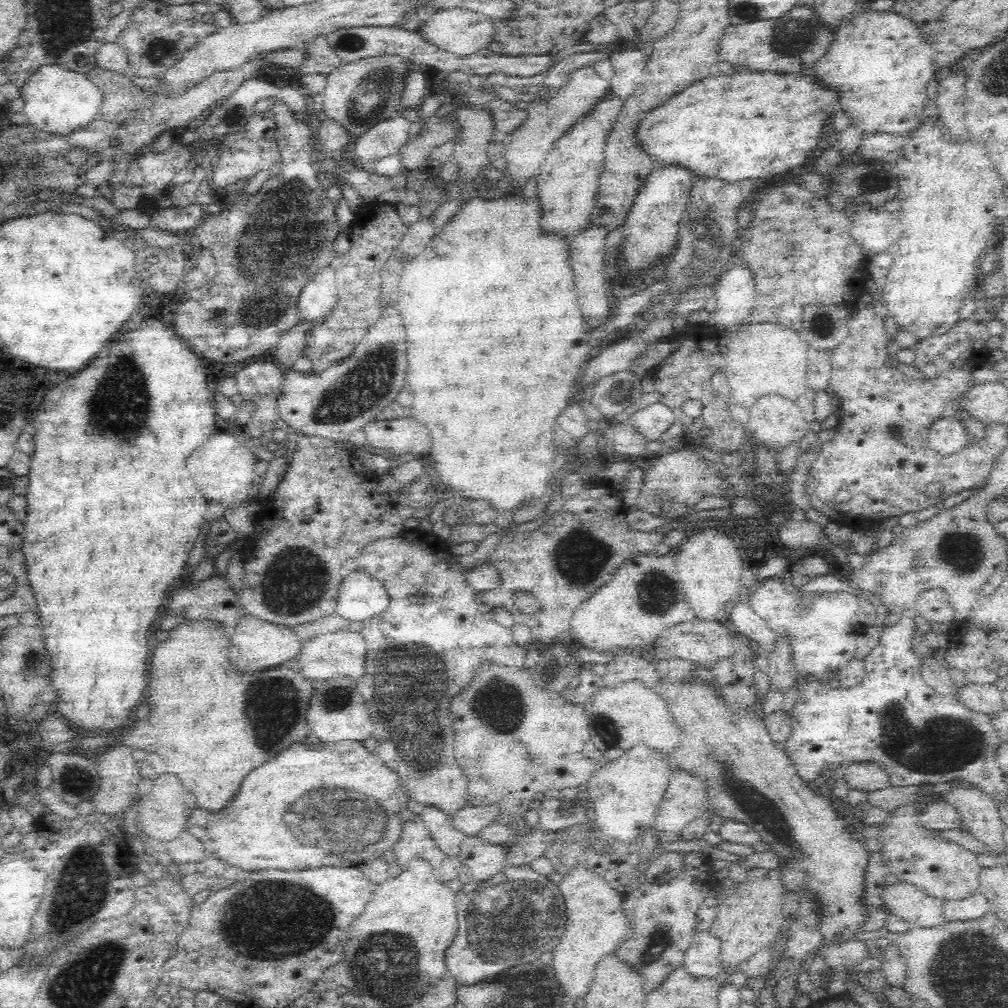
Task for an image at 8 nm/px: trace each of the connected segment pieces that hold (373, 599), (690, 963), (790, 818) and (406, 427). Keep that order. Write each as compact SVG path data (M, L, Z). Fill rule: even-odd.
M346 572L336 610L351 622L364 622L386 612L390 601L382 581L360 572Z
M707 930L692 936L683 958L683 969L692 978L714 978L720 975L719 940Z
M664 656L656 660L654 666L658 674L656 688L680 730L680 744L672 756L676 764L690 770L690 774L704 785L706 806L718 816L752 826L762 835L762 840L772 846L774 852L791 858L788 866L780 872L781 882L787 890L796 891L800 885L810 885L816 889L820 901L824 903L822 933L826 941L850 938L856 934L856 930L866 920L863 910L857 906L857 898L861 893L861 880L868 857L864 846L851 840L851 831L855 825L848 819L840 818L832 809L831 800L825 798L822 792L814 787L809 788L800 780L784 750L772 744L757 709L742 706L733 710L729 706L714 671L700 666L696 661L688 662L678 656Z
M413 416L368 422L364 432L367 443L395 456L412 454L419 457L429 450L429 432Z

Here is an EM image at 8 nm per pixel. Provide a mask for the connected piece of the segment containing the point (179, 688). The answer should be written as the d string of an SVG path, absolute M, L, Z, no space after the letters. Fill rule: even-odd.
M194 621L172 629L168 642L162 642L150 660L150 720L135 719L121 735L119 743L132 750L140 748L160 754L168 772L172 770L182 780L184 788L194 794L196 806L208 814L226 810L236 798L242 780L254 768L272 760L292 744L304 742L310 734L308 710L314 696L312 682L306 680L302 672L290 668L272 668L268 674L265 674L267 670L247 672L243 678L238 678L228 664L229 644L222 630L216 629L212 623Z

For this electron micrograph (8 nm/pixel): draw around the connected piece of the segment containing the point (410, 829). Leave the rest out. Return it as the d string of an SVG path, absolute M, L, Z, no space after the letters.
M420 815L414 820L406 821L404 830L394 848L395 862L403 872L410 866L412 860L424 860L435 871L438 870L445 856L432 841L431 834L427 831Z

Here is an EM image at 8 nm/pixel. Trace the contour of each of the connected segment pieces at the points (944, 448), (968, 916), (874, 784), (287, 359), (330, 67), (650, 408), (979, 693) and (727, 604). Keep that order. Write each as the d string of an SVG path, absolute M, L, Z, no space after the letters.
M958 416L941 417L929 428L929 447L946 456L958 453L970 440L970 434Z
M979 891L966 900L944 901L944 916L950 922L974 922L991 912L987 898Z
M876 762L849 765L844 770L842 778L850 790L866 794L884 790L891 785L889 774Z
M302 320L297 326L285 332L280 342L273 346L275 353L272 355L271 360L281 369L290 369L300 356L304 356L303 348L307 333L310 331L310 326L306 326L304 322Z
M324 36L306 43L305 46L310 53L310 58L302 64L302 74L320 74L327 78L331 72L342 65L341 58L329 47Z
M660 401L636 410L628 422L647 441L652 441L660 439L676 420L672 409Z
M968 683L960 686L961 701L969 710L989 716L1006 711L1003 695L996 686Z
M706 528L694 532L692 538L688 538L680 549L674 552L674 558L680 572L680 582L684 582L686 600L696 620L724 620L737 600L744 597L740 580L747 562L740 553L740 548L720 528Z

